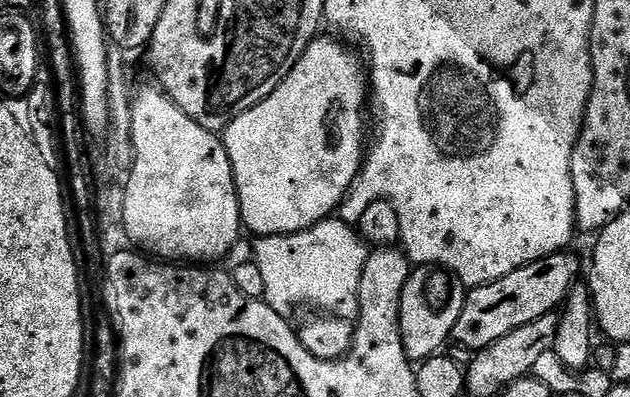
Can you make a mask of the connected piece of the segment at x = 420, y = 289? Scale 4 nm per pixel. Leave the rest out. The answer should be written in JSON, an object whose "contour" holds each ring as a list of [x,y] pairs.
{"contour":[[[422,265],[412,270],[403,290],[399,314],[399,332],[408,359],[422,361],[444,350],[445,344],[451,339],[451,330],[457,325],[457,317],[461,317],[464,302],[465,288],[450,271]]]}

